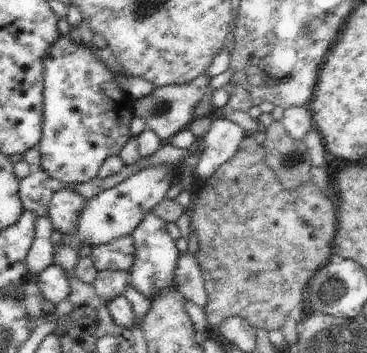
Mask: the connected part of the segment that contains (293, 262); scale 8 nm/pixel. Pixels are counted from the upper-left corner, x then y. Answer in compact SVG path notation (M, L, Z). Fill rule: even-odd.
M241 138L239 146L237 146L237 152L223 166L219 166L211 174L211 178L205 180L205 184L199 184L199 188L195 188L195 192L197 192L197 200L195 200L195 208L193 208L193 214L191 214L191 230L197 234L197 246L199 246L197 264L203 272L203 288L205 288L205 294L207 294L207 302L203 306L203 312L205 312L205 322L207 322L209 330L217 330L219 324L223 320L231 318L231 316L237 316L237 318L245 320L251 328L267 332L267 334L273 332L273 330L281 330L283 324L289 320L289 312L301 306L311 274L317 268L321 268L325 262L333 260L331 258L331 242L333 242L333 236L335 236L335 230L337 230L337 218L335 218L333 202L323 194L323 190L315 182L301 182L297 188L291 188L291 190L281 188L279 178L265 164L263 144L255 142L255 138Z

